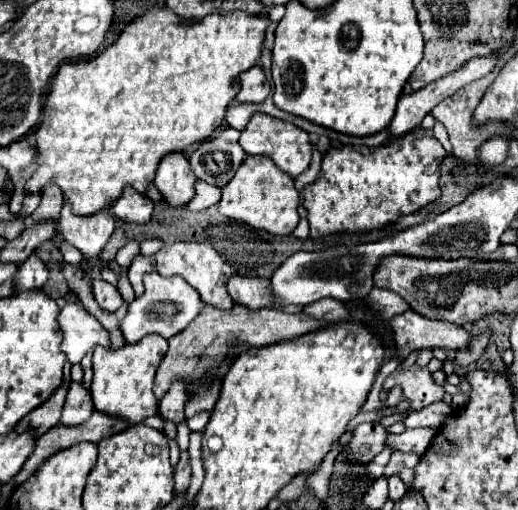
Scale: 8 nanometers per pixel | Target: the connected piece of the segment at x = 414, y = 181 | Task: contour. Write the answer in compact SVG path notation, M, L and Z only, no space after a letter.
M415 127L413 131L405 133L405 135L399 135L399 137L393 137L389 139L387 143L379 145L379 147L365 147L365 145L345 145L341 149L335 149L335 147L329 147L325 153L323 153L323 159L321 159L321 171L319 171L319 177L311 183L311 185L305 185L303 191L301 191L301 197L303 197L303 205L307 209L307 221L309 221L309 227L311 227L311 233L309 237L311 239L319 239L319 237L325 237L325 235L331 235L331 233L359 233L359 231L371 231L371 229L379 229L387 223L395 223L401 215L409 215L429 203L433 203L437 197L439 197L439 163L443 161L445 157L445 149L443 145L433 137L433 131L431 129L423 129L423 127Z

